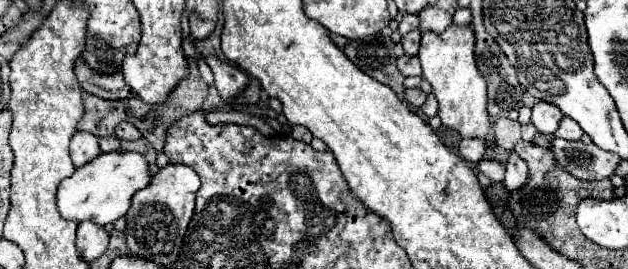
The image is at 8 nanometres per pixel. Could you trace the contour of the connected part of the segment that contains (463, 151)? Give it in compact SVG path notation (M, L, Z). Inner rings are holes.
M463 139L459 143L459 155L469 161L469 163L477 163L483 159L485 155L485 141L479 139Z

